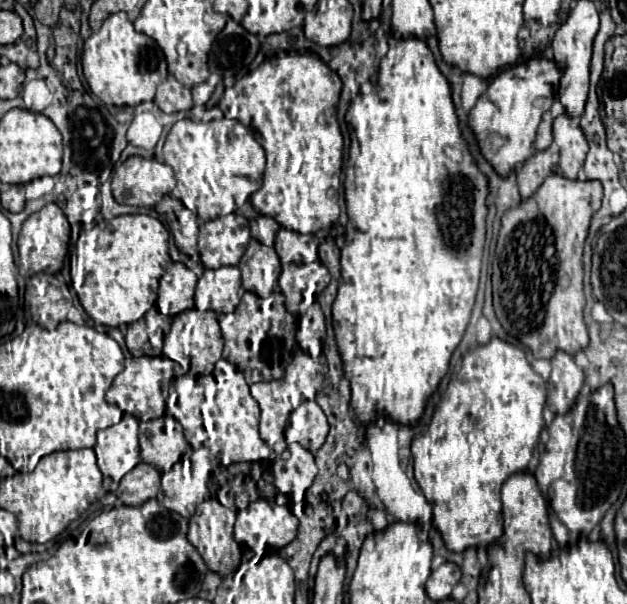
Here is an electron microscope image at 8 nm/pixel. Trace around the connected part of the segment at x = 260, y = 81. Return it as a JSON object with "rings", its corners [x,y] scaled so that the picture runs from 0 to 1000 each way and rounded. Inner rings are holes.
{"rings":[[[455,89],[424,98],[397,124],[362,146],[348,172],[362,197],[383,200],[404,217],[426,257],[419,306],[404,320],[410,353],[435,359],[448,376],[474,386],[502,386],[541,363],[541,306],[547,270],[547,224],[537,204],[537,167],[544,131],[502,89]]]}

